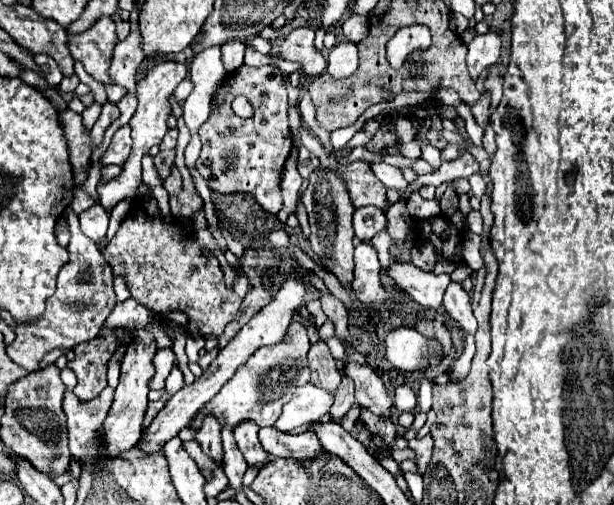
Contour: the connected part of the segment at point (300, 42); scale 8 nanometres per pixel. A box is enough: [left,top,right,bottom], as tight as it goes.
[271,27,327,77]

